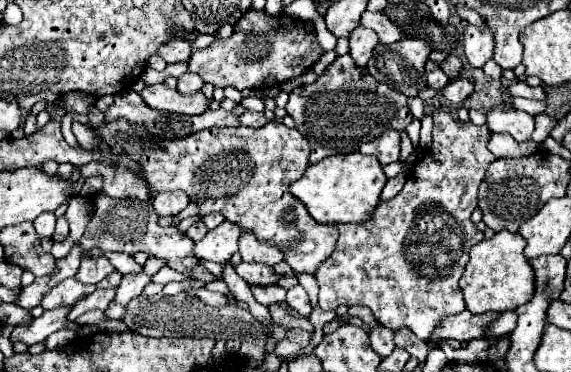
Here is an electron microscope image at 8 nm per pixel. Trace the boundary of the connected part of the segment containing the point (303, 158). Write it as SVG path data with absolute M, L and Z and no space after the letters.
M126 120L118 122L106 122L100 130L96 130L98 136L104 138L104 142L114 152L126 152L132 156L136 164L142 166L144 178L150 184L152 194L164 192L164 190L184 190L190 200L196 200L200 204L200 216L208 212L220 212L226 220L238 224L240 228L256 234L260 242L276 244L284 252L284 262L292 266L296 274L316 274L320 268L320 262L324 262L336 244L338 228L336 226L320 226L308 210L304 210L302 202L296 202L292 194L288 194L290 184L300 178L306 168L310 166L310 146L308 140L296 130L288 128L282 122L266 122L262 128L210 128L200 130L196 134L190 134L188 138L178 138L170 142L152 142L146 130L138 124L128 124Z

